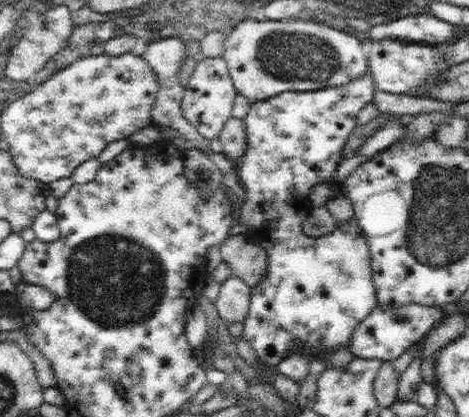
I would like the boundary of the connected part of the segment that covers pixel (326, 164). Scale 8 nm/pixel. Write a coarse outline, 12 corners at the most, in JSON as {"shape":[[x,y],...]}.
{"shape":[[370,73],[251,104],[245,235],[268,253],[243,338],[267,365],[351,343],[379,305],[353,217],[306,196],[342,159]]}

